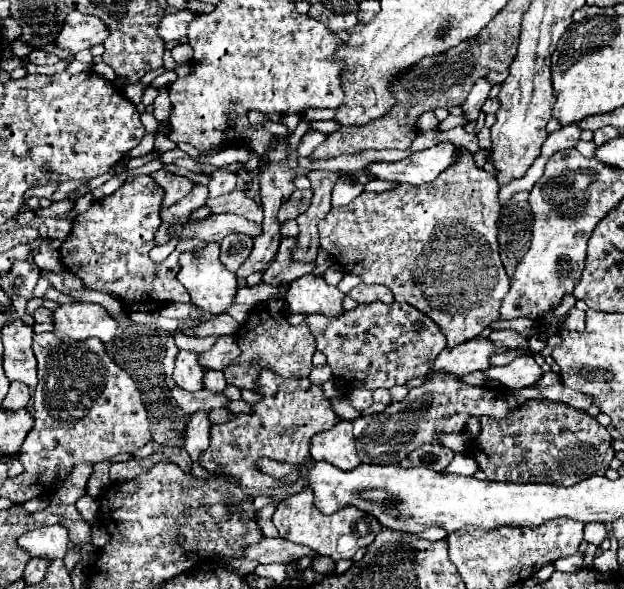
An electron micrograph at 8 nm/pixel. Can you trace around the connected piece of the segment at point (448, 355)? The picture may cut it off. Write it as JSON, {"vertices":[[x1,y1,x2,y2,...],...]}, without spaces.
{"vertices":[[472,338,468,342,462,342,454,348,444,348,434,364,432,364,432,372,448,372,448,374,470,374,476,370,486,370,488,368,488,358,490,354,494,354,496,348,486,340,486,338]]}

